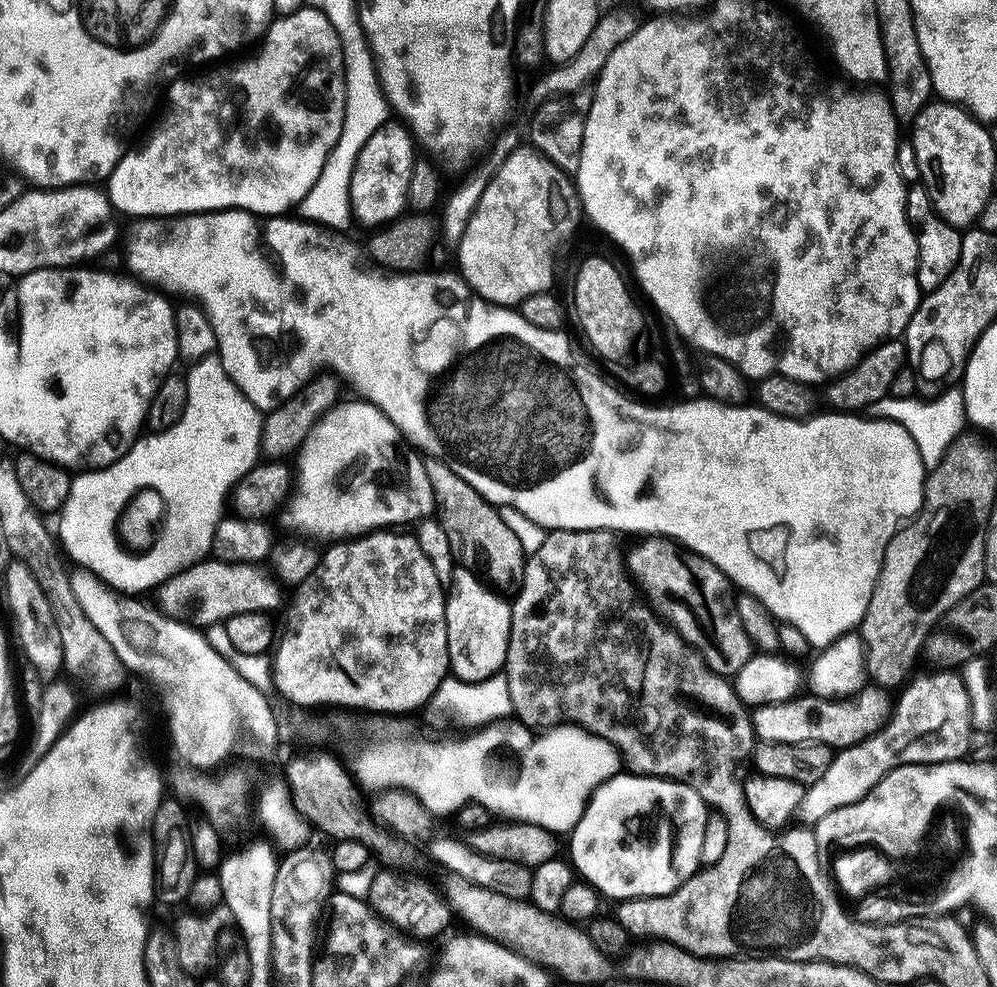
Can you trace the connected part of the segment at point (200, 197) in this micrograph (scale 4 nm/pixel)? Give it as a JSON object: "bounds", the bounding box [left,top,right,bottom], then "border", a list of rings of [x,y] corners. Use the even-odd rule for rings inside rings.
{"bounds":[106,7,346,218],"border":[[[310,7],[299,8],[289,16],[276,16],[268,25],[267,32],[259,41],[260,49],[253,60],[244,60],[233,68],[220,68],[217,72],[208,72],[205,76],[196,76],[193,80],[177,78],[166,89],[168,105],[164,108],[164,117],[156,124],[156,129],[148,136],[148,141],[141,148],[133,147],[125,151],[124,157],[114,166],[114,170],[106,181],[108,200],[117,213],[125,212],[128,218],[147,218],[149,216],[183,216],[190,212],[222,212],[225,208],[243,208],[261,218],[291,213],[306,198],[310,186],[318,182],[318,174],[322,174],[322,166],[326,166],[326,158],[330,150],[334,150],[334,142],[342,134],[342,118],[346,110],[346,82],[344,81],[344,59],[342,58],[342,42],[338,34],[334,34],[334,26],[330,26],[330,18]]]}

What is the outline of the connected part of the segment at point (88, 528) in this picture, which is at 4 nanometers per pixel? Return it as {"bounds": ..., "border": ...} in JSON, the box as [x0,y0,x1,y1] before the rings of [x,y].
{"bounds":[58,354,264,590],"border":[[[213,354],[195,361],[189,368],[192,369],[186,372],[188,397],[182,418],[178,418],[178,422],[164,432],[141,435],[130,446],[130,450],[126,454],[122,454],[122,458],[118,458],[113,464],[107,464],[104,468],[84,470],[73,475],[70,494],[66,498],[64,507],[58,513],[58,519],[60,519],[58,540],[63,551],[67,553],[72,548],[72,532],[82,532],[92,540],[92,534],[94,534],[92,530],[96,530],[94,522],[102,520],[102,516],[104,516],[104,496],[108,496],[106,504],[110,504],[112,494],[116,494],[114,500],[118,500],[122,494],[124,496],[134,494],[139,497],[142,488],[160,496],[161,502],[164,503],[162,511],[166,513],[166,524],[168,524],[166,530],[176,530],[174,532],[176,540],[170,542],[170,558],[148,558],[146,560],[146,562],[152,562],[152,560],[164,562],[166,560],[166,564],[160,568],[148,568],[144,574],[146,580],[140,580],[140,586],[147,586],[149,590],[159,588],[174,574],[186,570],[191,564],[198,563],[211,553],[214,530],[225,515],[226,499],[229,497],[230,491],[235,487],[237,481],[242,479],[250,469],[256,467],[262,456],[260,431],[264,428],[264,422],[261,409],[256,408],[254,402],[250,402],[250,398],[246,398],[246,394],[242,394],[242,390],[238,390],[238,386],[234,386],[230,374],[226,374],[226,370],[222,366],[219,355]]]}

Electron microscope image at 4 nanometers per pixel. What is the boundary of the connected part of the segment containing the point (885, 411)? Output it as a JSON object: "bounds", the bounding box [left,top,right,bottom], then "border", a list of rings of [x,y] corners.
{"bounds":[870,386,966,470],"border":[[[948,386],[943,389],[941,396],[933,400],[920,400],[921,398],[894,398],[888,396],[883,400],[874,402],[870,412],[873,417],[882,420],[898,422],[914,438],[914,446],[918,446],[918,454],[922,454],[925,469],[931,470],[942,462],[946,450],[955,442],[966,428],[964,415],[964,393],[959,387]]]}

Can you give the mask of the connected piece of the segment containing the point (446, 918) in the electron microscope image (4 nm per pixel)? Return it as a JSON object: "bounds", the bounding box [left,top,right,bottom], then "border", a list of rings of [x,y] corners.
{"bounds":[366,870,454,942],"border":[[[380,870],[374,878],[374,886],[370,886],[370,894],[366,900],[376,915],[392,928],[417,941],[427,942],[426,940],[438,935],[439,932],[447,933],[448,923],[453,923],[454,920],[452,910],[443,895],[433,885],[432,888],[420,880],[415,880],[412,874],[401,874],[396,870]]]}

